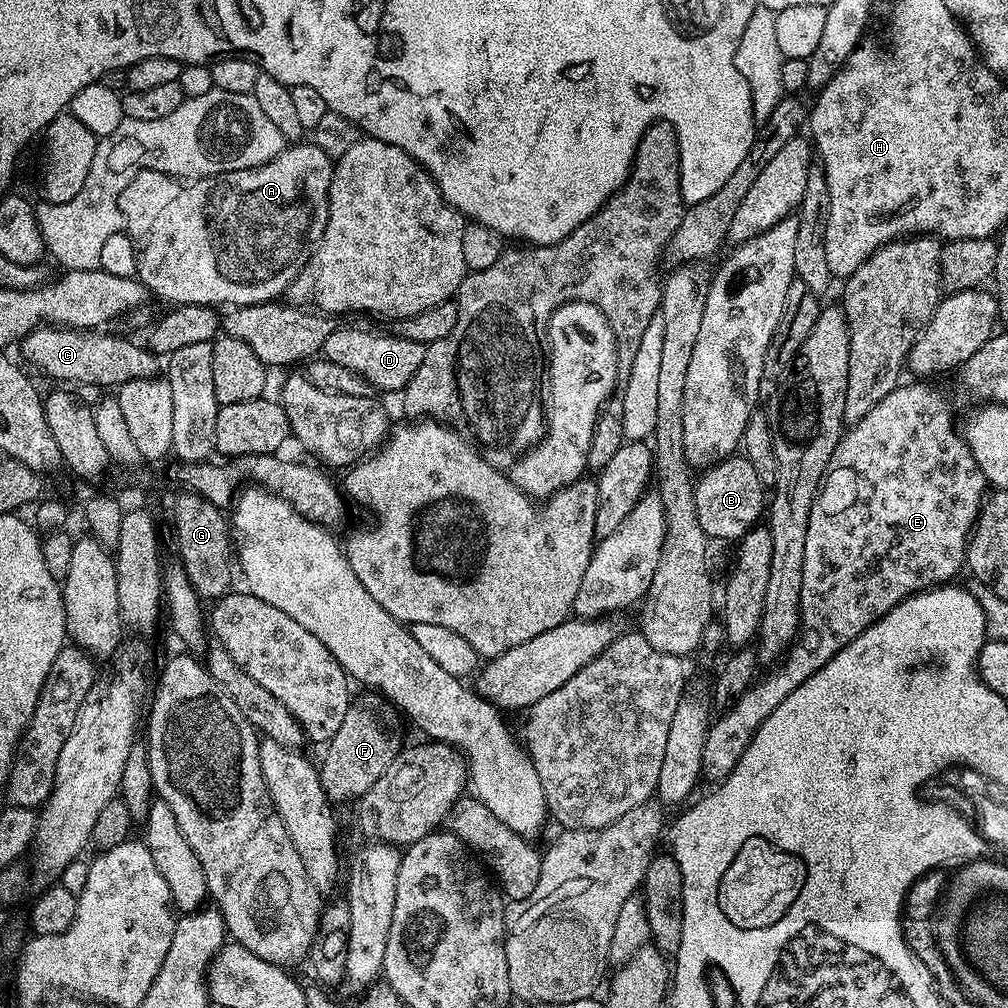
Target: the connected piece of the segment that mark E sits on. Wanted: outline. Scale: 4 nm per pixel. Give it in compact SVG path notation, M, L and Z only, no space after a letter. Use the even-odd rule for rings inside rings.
M901 383L890 394L886 394L886 398L882 398L882 402L878 402L878 406L874 406L874 410L866 413L858 423L851 425L841 435L840 441L828 462L828 471L825 472L823 480L820 481L820 491L816 493L816 501L812 507L810 551L806 554L802 566L800 629L797 630L796 636L789 644L787 652L765 671L769 672L765 676L763 673L759 679L752 683L744 691L742 698L738 698L734 707L723 709L719 713L720 717L717 720L715 717L709 723L706 746L702 746L702 776L705 781L719 782L726 779L734 770L734 766L738 766L738 758L742 758L742 754L746 754L746 746L750 746L750 742L762 726L762 722L766 722L766 718L770 718L770 714L774 714L774 710L778 710L778 706L782 706L782 702L786 702L786 698L790 694L794 694L794 690L798 690L798 686L802 682L806 682L806 678L810 678L810 674L822 670L822 666L826 666L826 662L830 662L830 658L834 658L834 654L838 654L838 650L842 650L842 646L854 642L854 638L858 638L858 634L862 634L874 622L881 620L887 612L894 610L894 606L901 604L913 592L924 592L927 588L943 586L953 579L952 575L959 568L965 567L968 538L972 535L972 526L980 512L980 505L984 503L986 481L978 462L974 462L974 454L970 454L968 443L964 441L957 425L956 428L952 425L952 412L948 409L947 398L938 389L927 388L924 385L927 383L912 383L916 384Z

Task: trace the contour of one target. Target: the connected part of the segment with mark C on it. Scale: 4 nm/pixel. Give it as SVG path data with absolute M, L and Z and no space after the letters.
M41 326L22 341L24 356L52 380L77 380L80 384L97 384L100 388L119 386L131 380L151 380L162 364L155 352L143 343L135 344L124 336L111 336L108 330Z

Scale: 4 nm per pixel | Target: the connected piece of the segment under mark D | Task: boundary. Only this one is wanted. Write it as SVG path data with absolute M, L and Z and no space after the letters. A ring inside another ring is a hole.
M337 326L334 334L326 338L324 343L323 359L338 362L338 366L346 366L362 374L373 389L384 392L399 393L414 378L414 370L422 366L425 345L410 342L406 338L395 334L387 336L384 332L371 332L368 328L344 328Z

